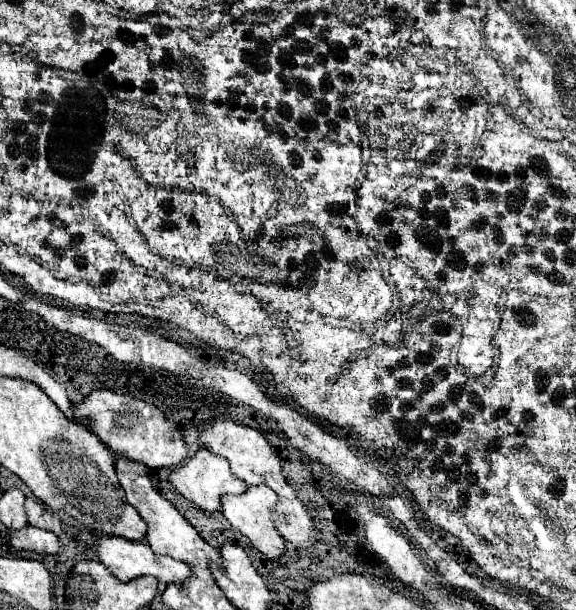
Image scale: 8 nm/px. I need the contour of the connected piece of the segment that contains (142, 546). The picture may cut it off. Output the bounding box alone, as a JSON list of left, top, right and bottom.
[96,537,190,585]

